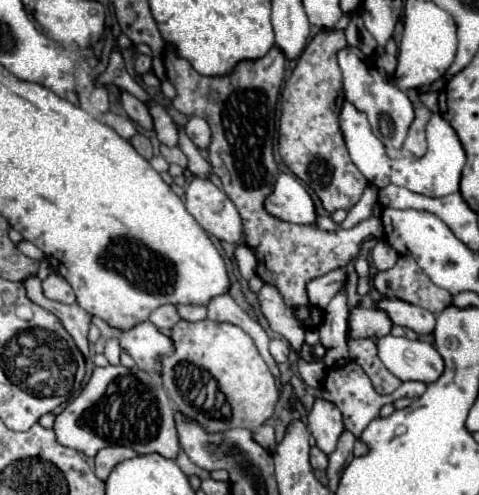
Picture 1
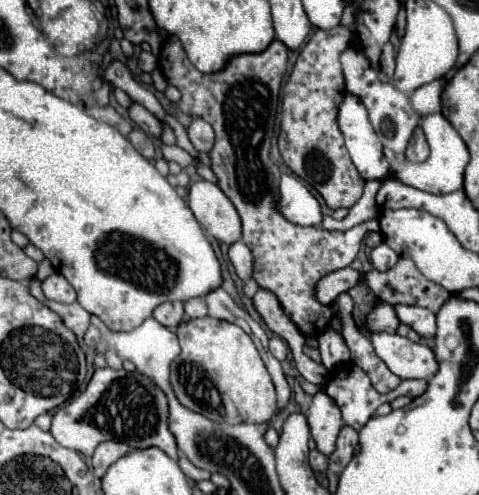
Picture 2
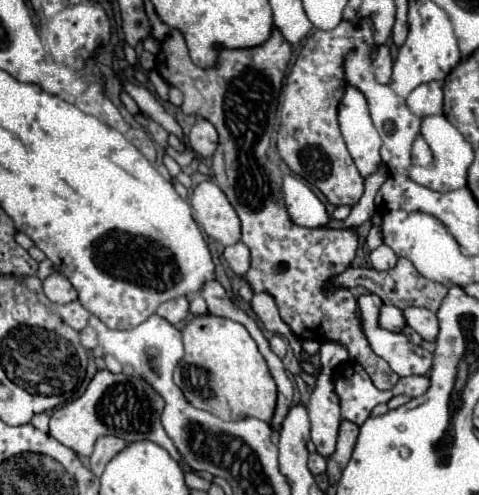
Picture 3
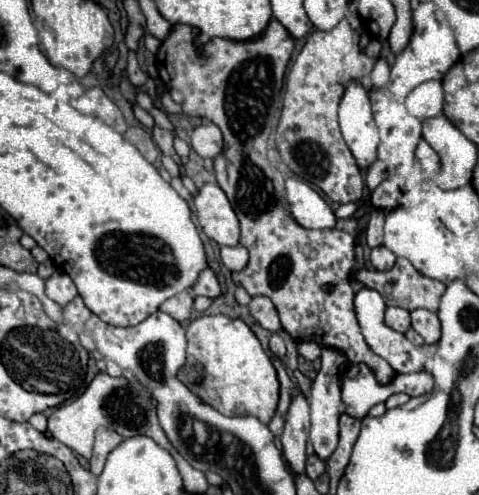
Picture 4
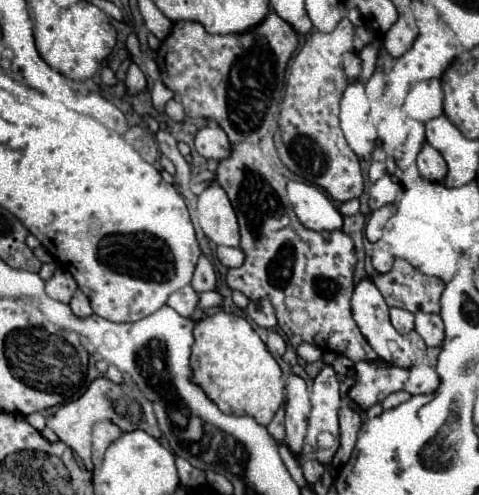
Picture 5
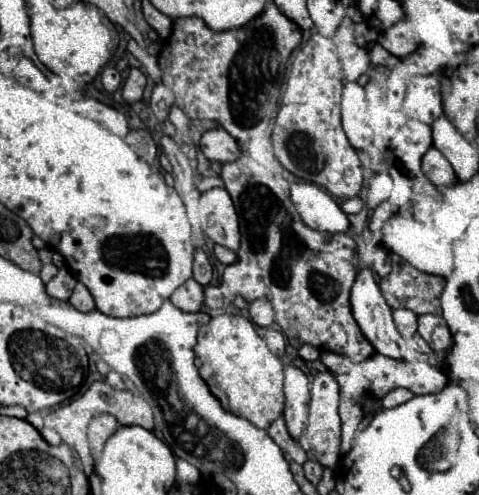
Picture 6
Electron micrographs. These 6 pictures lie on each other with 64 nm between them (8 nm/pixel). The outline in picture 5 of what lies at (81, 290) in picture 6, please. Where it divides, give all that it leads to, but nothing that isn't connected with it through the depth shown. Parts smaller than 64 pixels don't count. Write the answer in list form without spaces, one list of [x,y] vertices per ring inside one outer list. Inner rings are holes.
[[[76,290],[76,294],[72,296],[70,308],[72,308],[72,314],[74,314],[74,316],[80,316],[80,318],[92,316],[92,308],[90,308],[90,304],[88,304],[88,298],[86,298],[80,290]]]

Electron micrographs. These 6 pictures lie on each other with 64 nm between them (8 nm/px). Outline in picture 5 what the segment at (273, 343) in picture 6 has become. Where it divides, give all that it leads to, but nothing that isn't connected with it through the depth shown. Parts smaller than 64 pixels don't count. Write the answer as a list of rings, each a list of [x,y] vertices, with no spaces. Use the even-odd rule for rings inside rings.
[[[272,330],[268,334],[268,350],[272,354],[278,354],[278,356],[282,356],[286,352],[286,342],[284,342],[284,338],[276,330]]]

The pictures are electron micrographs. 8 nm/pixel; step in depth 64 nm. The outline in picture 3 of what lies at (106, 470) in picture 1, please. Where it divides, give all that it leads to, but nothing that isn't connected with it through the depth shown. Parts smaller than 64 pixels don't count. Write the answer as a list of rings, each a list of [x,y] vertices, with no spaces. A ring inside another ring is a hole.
[[[102,436],[98,442],[96,442],[96,448],[94,448],[94,454],[90,456],[90,470],[96,474],[96,476],[102,476],[108,460],[112,460],[112,456],[116,456],[116,452],[124,450],[126,448],[126,442],[116,438],[116,436]]]

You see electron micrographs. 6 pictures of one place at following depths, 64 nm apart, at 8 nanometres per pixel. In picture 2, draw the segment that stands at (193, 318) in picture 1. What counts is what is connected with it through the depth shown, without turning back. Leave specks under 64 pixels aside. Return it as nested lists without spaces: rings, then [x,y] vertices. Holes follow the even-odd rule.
[[[192,298],[192,300],[188,300],[188,302],[184,304],[184,314],[186,314],[186,318],[204,318],[206,312],[208,312],[208,308],[206,308],[204,298]]]

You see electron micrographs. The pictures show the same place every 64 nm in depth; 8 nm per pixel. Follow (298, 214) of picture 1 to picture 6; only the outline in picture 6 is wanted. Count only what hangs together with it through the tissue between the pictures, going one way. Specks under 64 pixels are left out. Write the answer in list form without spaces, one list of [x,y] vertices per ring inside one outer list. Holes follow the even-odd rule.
[[[294,182],[290,186],[290,200],[302,222],[318,232],[346,232],[350,226],[338,202],[316,184]]]

